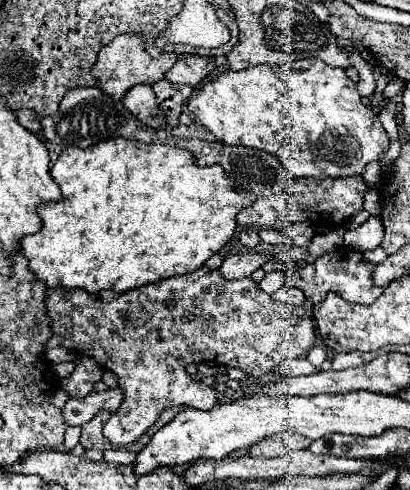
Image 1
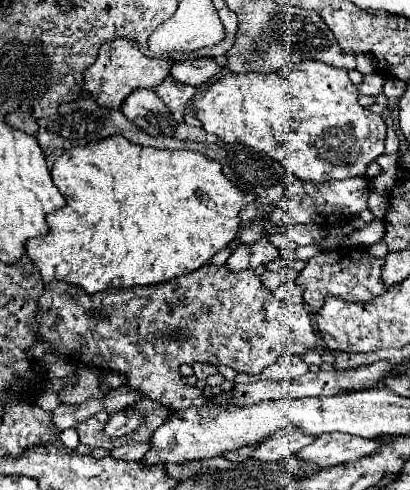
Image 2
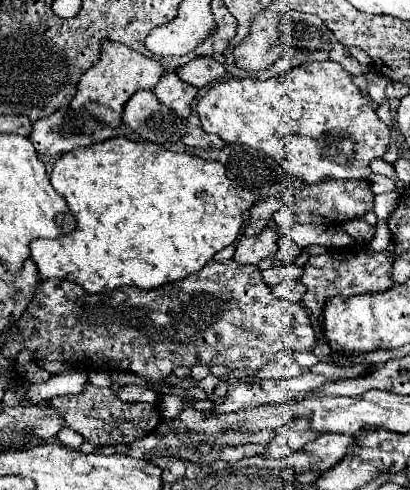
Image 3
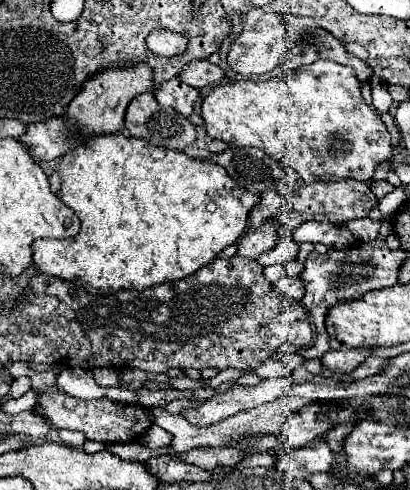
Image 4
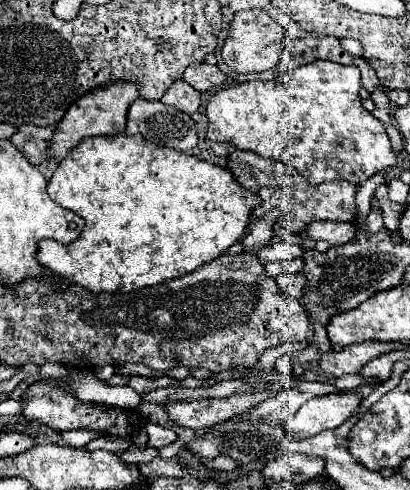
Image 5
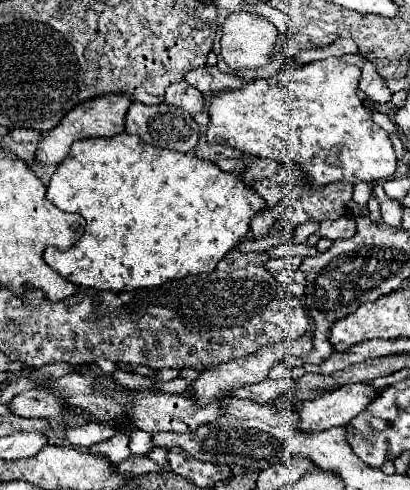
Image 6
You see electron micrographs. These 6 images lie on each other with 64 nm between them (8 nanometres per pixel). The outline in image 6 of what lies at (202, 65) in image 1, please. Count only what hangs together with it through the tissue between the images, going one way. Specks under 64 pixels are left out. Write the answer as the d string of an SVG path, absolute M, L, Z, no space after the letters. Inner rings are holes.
M202 66L202 68L194 68L186 74L184 78L190 86L198 88L202 94L206 92L220 92L220 90L236 90L242 86L242 80L232 76L232 74L224 74L220 72L216 66Z

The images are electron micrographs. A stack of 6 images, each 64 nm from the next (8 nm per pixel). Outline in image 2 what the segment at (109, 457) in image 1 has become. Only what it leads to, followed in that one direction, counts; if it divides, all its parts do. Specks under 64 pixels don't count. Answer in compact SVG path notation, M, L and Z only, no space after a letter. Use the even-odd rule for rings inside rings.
M132 442L120 448L110 450L110 456L114 456L116 460L128 460L128 462L140 462L140 458L148 452L148 444L140 444L140 442Z

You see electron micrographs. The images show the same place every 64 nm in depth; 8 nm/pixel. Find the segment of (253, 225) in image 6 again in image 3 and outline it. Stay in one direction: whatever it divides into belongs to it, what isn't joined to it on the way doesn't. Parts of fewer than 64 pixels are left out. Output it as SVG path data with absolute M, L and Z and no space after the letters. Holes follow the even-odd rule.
M264 228L258 236L252 238L240 238L236 252L234 252L234 262L238 264L254 264L258 266L258 262L272 258L276 254L276 232L270 228Z

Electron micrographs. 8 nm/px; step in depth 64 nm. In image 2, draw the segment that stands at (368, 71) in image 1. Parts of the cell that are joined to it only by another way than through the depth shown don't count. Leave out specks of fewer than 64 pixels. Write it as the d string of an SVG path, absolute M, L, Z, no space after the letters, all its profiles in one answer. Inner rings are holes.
M364 74L364 80L358 86L358 92L360 96L376 96L382 92L382 86L384 86L382 74Z

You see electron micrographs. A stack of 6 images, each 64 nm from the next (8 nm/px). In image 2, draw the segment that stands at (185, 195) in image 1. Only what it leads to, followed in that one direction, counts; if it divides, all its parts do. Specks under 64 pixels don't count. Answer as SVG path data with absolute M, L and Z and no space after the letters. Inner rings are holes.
M110 136L106 140L100 140L96 144L87 144L82 148L70 148L66 150L52 166L52 180L58 186L58 190L62 192L62 196L66 198L66 206L58 208L56 212L46 216L46 222L50 226L50 230L42 236L30 238L26 242L26 254L32 260L32 264L40 270L42 280L48 284L54 278L80 286L84 288L88 294L100 292L100 290L108 290L108 288L132 288L132 286L150 286L150 284L158 284L158 282L168 282L172 278L178 278L182 274L190 274L194 270L198 270L200 266L204 266L216 252L220 252L222 248L226 248L236 232L238 232L238 212L252 204L252 192L242 192L240 188L236 188L224 174L222 174L222 166L216 160L208 160L206 156L202 156L200 152L194 150L162 150L162 148L152 148L152 146L138 146L138 144L130 144L124 136Z

